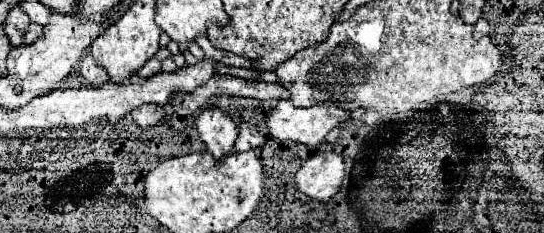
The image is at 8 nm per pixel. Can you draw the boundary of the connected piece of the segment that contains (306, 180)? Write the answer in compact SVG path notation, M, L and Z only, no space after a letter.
M320 151L312 155L296 173L296 187L318 201L334 197L344 179L344 159L334 151Z

